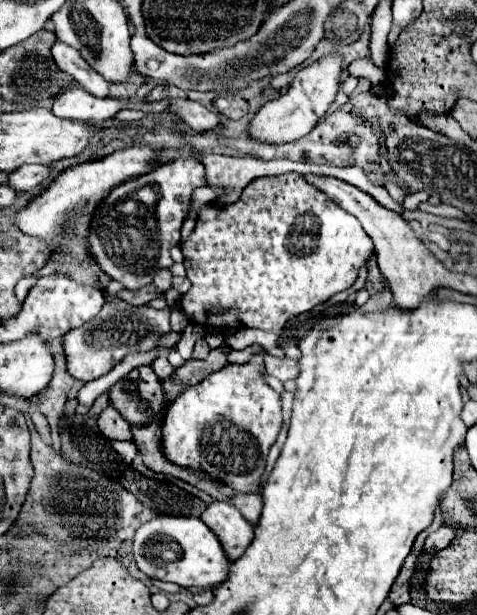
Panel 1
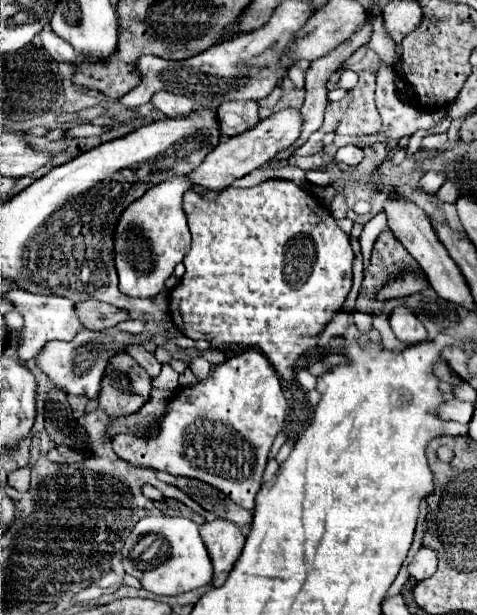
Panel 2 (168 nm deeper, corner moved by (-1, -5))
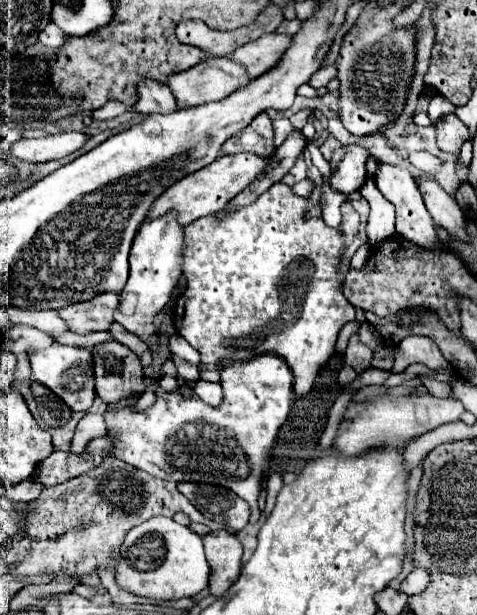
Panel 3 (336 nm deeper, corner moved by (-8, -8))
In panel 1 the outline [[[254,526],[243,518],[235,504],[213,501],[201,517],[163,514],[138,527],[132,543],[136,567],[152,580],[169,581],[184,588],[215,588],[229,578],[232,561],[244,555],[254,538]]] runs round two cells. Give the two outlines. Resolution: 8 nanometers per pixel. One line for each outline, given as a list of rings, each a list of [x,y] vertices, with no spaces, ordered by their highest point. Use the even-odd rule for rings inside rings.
[[[213,501],[200,519],[217,535],[230,561],[244,555],[254,538],[254,526],[243,518],[235,504]]]
[[[163,514],[138,527],[132,543],[136,567],[152,580],[169,581],[184,588],[215,588],[229,578],[232,562],[225,554],[219,538],[200,517]]]

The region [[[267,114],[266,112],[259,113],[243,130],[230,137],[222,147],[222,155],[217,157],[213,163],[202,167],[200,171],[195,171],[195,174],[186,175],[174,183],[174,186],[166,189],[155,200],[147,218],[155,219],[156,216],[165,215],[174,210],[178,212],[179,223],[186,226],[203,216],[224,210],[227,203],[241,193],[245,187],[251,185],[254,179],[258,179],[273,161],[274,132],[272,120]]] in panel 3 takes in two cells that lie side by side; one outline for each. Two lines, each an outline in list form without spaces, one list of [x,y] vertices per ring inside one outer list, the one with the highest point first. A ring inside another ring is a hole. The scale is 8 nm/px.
[[[259,113],[243,130],[230,137],[222,147],[222,154],[254,152],[264,156],[273,153],[274,132],[272,120],[267,114]]]
[[[254,152],[222,154],[213,163],[202,167],[200,171],[195,171],[195,174],[186,175],[177,183],[174,183],[174,186],[166,189],[155,200],[147,218],[155,219],[156,216],[165,215],[167,212],[174,210],[178,212],[179,223],[186,226],[196,219],[203,218],[203,216],[224,210],[231,199],[234,199],[245,187],[251,185],[254,179],[258,179],[259,175],[262,175],[266,167],[270,166],[273,158],[273,153],[267,153],[264,156],[257,155]]]

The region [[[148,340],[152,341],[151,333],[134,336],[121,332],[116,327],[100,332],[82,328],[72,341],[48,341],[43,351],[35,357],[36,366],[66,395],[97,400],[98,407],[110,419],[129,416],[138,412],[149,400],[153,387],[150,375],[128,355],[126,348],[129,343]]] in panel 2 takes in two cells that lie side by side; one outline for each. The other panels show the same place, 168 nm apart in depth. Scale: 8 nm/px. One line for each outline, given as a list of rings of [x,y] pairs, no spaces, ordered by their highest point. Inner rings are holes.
[[[116,327],[100,332],[82,328],[72,341],[48,341],[43,351],[35,357],[36,366],[43,374],[48,375],[55,387],[58,387],[66,395],[84,396],[89,400],[96,400],[100,384],[103,383],[104,371],[107,371],[107,365],[111,359],[125,351],[129,343],[143,343],[148,340],[152,341],[151,333],[140,333],[140,335],[134,336],[121,332]]]
[[[125,350],[108,363],[97,405],[110,419],[129,416],[149,400],[152,388],[150,375]]]

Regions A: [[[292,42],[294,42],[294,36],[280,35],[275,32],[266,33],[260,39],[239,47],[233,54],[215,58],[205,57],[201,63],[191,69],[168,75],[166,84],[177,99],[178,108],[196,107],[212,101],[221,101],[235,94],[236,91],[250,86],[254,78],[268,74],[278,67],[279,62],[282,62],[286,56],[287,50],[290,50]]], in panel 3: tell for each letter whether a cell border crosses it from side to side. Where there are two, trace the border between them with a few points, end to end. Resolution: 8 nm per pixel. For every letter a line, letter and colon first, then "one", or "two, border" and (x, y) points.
A: two, border (232, 54), (232, 57), (240, 62), (253, 78)

